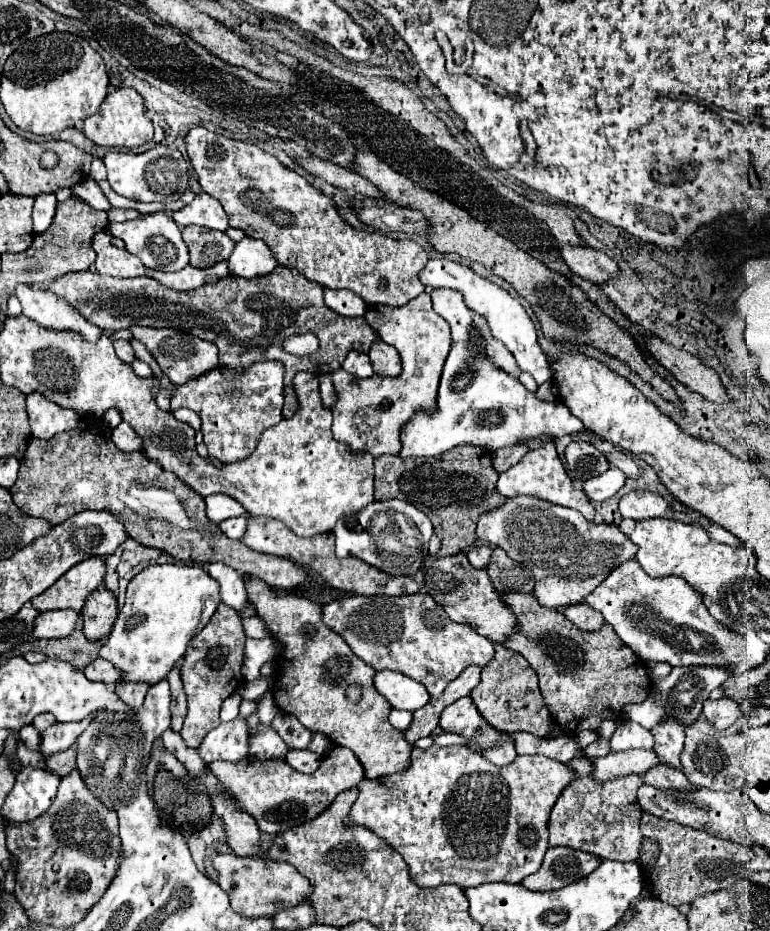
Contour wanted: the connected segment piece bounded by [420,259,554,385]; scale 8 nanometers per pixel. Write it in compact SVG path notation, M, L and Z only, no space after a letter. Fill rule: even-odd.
M430 259L426 263L426 267L422 269L420 281L424 285L430 285L430 287L446 287L446 289L460 291L462 297L464 297L464 303L488 321L488 325L492 329L492 335L510 349L510 353L516 357L518 367L522 371L530 373L536 379L538 385L554 377L554 373L550 371L552 367L550 367L550 361L548 361L546 353L538 345L536 327L534 327L532 319L528 317L526 309L514 297L510 297L508 291L504 291L496 283L490 283L488 279L476 275L470 267L466 267L462 263L456 263L456 261L450 261L450 259Z

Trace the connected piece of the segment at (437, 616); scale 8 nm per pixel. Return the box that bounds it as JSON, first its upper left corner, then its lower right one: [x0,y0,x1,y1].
[322,591,494,697]

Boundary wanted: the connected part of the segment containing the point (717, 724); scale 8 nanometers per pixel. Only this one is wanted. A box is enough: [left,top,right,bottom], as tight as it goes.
[704,697,742,731]

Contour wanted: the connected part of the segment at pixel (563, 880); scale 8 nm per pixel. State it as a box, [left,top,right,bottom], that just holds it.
[522,847,600,891]

